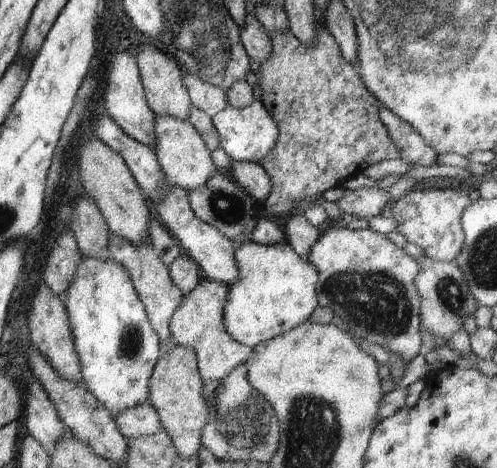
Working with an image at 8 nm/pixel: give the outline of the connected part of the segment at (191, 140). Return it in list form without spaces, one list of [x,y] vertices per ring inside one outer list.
[[[156,113],[154,119],[155,141],[153,151],[161,166],[165,178],[172,185],[183,188],[186,192],[199,189],[214,173],[218,172],[212,160],[211,152],[205,145],[198,131],[186,120],[180,120],[170,115]]]

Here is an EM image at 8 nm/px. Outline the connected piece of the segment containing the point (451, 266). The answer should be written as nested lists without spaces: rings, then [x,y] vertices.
[[[426,255],[415,258],[415,261],[419,264],[415,285],[421,298],[421,322],[432,335],[443,336],[451,342],[452,335],[460,328],[463,329],[465,319],[478,309],[476,299],[454,262],[435,261]]]

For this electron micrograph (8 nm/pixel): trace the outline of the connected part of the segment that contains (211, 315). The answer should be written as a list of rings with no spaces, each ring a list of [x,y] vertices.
[[[202,276],[200,282],[196,285],[196,288],[183,295],[183,301],[180,303],[179,308],[175,310],[169,324],[172,338],[174,338],[176,344],[192,347],[192,350],[196,353],[197,367],[200,376],[204,381],[219,381],[221,378],[227,377],[228,373],[232,372],[236,366],[242,363],[245,364],[245,362],[253,355],[252,349],[236,342],[236,340],[228,334],[228,331],[223,324],[228,289],[228,285]]]

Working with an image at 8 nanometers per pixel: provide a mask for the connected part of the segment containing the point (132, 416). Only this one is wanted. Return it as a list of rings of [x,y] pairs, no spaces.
[[[142,403],[114,413],[119,431],[127,438],[155,435],[163,430],[157,410],[149,403]]]

